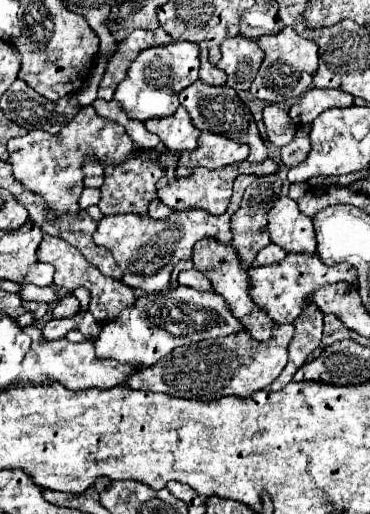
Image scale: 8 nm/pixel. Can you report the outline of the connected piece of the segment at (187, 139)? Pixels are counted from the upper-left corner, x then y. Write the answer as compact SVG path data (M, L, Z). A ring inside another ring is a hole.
M179 107L175 115L163 119L145 121L147 131L159 135L161 143L169 151L193 151L197 147L199 131L193 127L189 113Z

